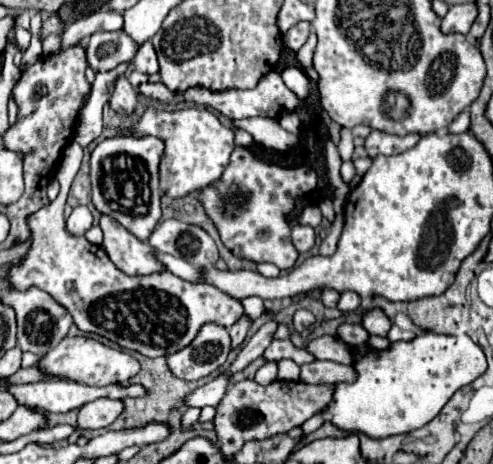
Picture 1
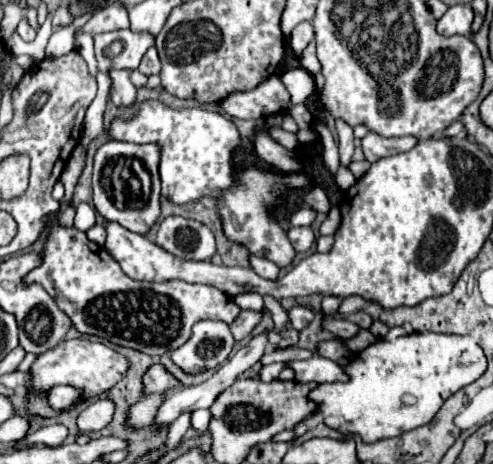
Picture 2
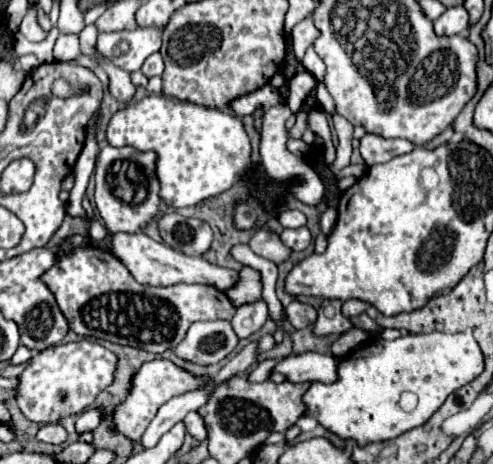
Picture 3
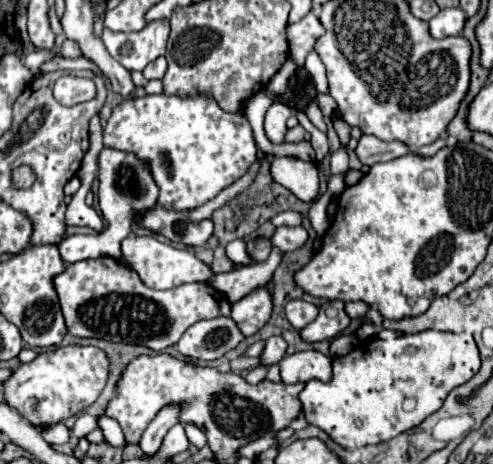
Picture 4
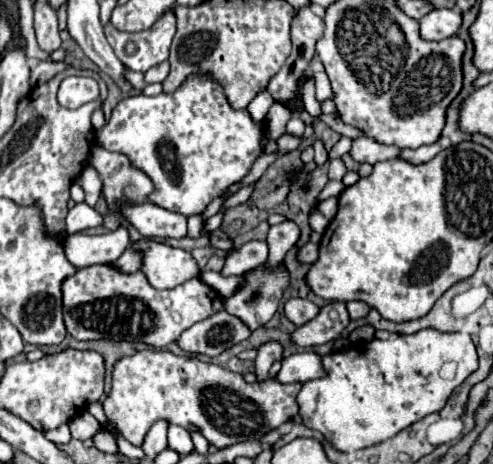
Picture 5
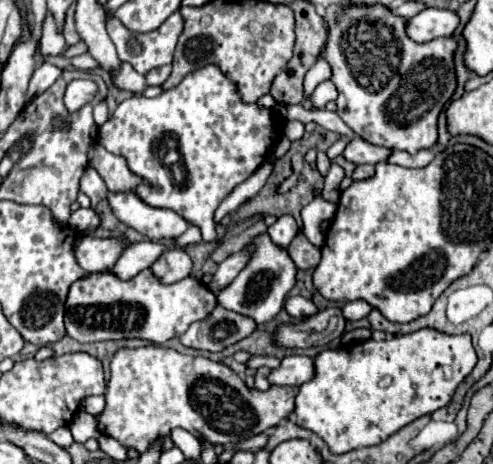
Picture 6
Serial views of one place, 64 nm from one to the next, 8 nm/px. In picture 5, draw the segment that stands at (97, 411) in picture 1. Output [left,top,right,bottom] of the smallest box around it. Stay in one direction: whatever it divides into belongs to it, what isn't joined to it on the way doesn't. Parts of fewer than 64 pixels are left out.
[68,410,102,440]

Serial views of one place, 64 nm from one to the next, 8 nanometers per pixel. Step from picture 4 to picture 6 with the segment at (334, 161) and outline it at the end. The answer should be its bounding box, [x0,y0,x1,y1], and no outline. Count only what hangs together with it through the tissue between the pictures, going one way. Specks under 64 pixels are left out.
[322,164,344,204]

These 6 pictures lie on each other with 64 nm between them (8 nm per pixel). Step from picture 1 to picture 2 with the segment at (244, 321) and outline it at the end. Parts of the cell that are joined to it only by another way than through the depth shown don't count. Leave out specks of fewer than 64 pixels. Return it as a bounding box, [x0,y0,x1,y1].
[230,310,264,340]

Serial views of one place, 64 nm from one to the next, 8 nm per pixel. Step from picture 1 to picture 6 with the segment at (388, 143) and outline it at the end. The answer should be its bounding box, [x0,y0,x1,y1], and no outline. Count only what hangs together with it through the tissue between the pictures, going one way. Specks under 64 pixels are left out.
[342,138,392,164]

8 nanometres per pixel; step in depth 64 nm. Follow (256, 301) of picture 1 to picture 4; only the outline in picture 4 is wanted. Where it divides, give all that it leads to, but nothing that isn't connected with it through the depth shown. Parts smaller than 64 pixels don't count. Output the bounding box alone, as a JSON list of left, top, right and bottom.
[208,262,276,302]

